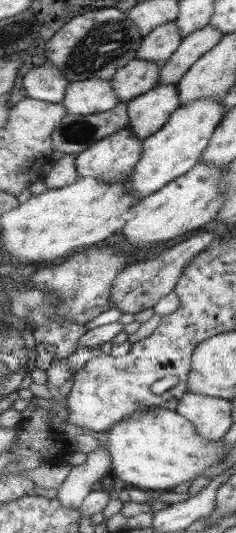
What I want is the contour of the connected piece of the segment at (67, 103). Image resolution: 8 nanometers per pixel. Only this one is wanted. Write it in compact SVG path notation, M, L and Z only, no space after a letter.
M88 78L70 83L61 103L68 109L68 114L88 116L108 112L119 102L121 98L113 92L111 81Z

